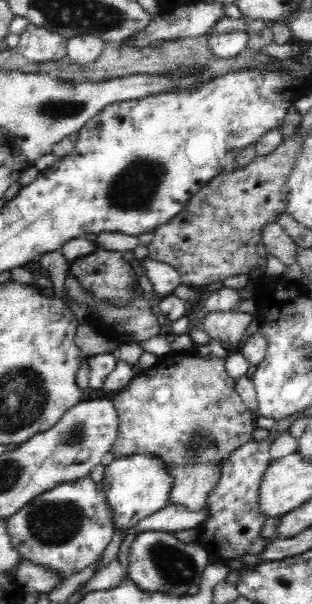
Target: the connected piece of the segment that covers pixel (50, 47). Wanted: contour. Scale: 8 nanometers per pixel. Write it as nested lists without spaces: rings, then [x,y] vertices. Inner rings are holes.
[[[31,23],[20,34],[17,50],[29,62],[54,61],[65,57],[67,39]]]

